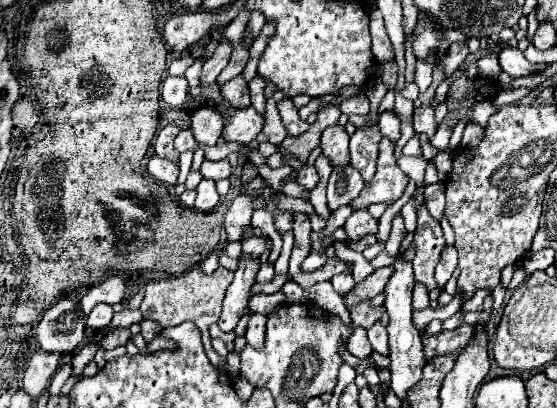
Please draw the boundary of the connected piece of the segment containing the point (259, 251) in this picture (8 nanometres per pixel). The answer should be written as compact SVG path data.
M246 238L242 242L242 254L246 256L252 256L252 258L260 258L266 250L266 240L264 238Z

